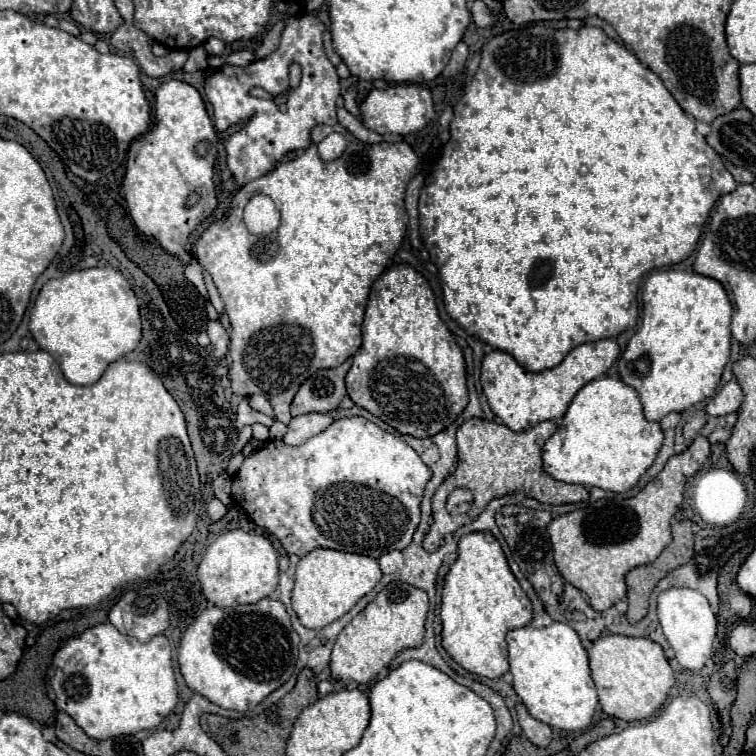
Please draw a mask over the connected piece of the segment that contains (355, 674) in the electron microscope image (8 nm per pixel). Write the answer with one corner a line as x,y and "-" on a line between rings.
405,582
387,584
373,602
367,604
337,636
331,652
331,678
343,684
371,684
377,674
389,666
399,650
417,648
423,642
425,618
429,600
427,594

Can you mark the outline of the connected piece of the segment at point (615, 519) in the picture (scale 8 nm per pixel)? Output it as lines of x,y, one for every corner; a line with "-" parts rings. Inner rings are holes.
697,436
691,446
669,458
669,462
665,464
665,468
637,494
631,498
601,498
595,500
593,504
587,504
579,510
573,510
569,514
557,516
549,522
547,532
551,536
551,544
553,544
553,558
555,564
559,568
559,574
573,584
575,588
579,588
581,592
585,592
589,596
589,604
593,610
603,612
607,608
611,608
617,600
625,598
625,574
635,568
635,566
643,566
653,562
661,550
671,542
671,518
677,512
679,504
683,502
683,488
685,488
685,480
695,474
705,460
709,458
709,442
703,436

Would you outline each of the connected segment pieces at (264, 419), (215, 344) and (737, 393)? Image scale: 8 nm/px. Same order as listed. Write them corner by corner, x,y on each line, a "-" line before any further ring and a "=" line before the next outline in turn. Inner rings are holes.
241,400
239,406
237,406
237,431
241,430
241,426
245,424
253,424
253,422
259,422
263,426
271,426
273,424
273,418
271,416
265,416
261,412
255,412
247,406
247,400
=
211,320
207,324
207,334
211,338
211,348
213,348
213,354
217,358
223,358
227,354
227,348
229,348
229,336
227,336
227,330
225,326
221,324
221,320
=
729,380
725,386
717,390
713,398
707,400
705,412
709,416
727,416
731,412
737,412
743,400
743,392
735,380

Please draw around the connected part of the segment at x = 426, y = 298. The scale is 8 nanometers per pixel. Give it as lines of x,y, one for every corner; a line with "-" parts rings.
395,264
387,268
371,286
361,332
363,344
353,354
353,364
345,376
347,394
357,406
369,410
399,434
415,438
429,438
455,422
469,400
465,360
453,334
437,314
433,290
423,274
409,264

